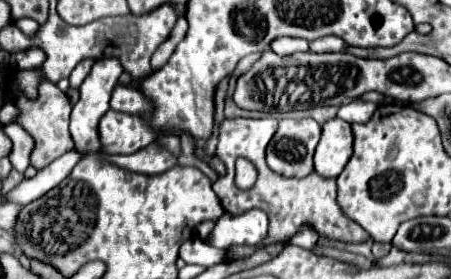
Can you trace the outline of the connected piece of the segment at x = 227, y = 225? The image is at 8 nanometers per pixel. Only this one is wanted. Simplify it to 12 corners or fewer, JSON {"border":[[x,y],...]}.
{"border":[[261,209],[223,213],[211,245],[257,245],[267,237]]}

